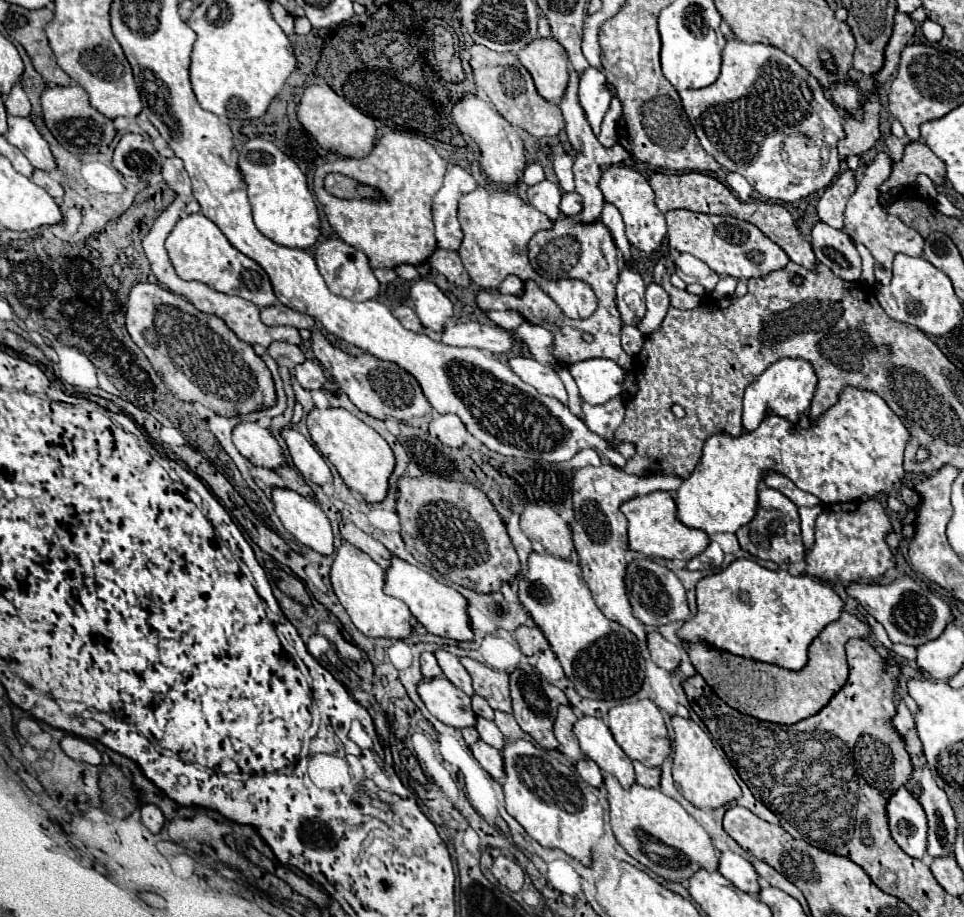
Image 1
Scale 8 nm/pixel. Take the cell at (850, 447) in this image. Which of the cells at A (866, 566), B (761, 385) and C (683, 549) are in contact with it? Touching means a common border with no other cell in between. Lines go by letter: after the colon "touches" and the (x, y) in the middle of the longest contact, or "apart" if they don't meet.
A: touches (849, 501)
B: touches (775, 414)
C: touches (687, 524)

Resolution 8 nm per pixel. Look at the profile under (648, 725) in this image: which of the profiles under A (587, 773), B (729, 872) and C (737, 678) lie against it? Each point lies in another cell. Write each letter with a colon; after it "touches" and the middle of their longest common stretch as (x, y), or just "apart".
A: apart
B: apart
C: apart

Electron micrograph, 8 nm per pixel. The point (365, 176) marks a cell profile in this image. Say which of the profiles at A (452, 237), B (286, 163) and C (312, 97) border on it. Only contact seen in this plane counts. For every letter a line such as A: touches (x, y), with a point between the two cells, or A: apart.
A: touches (432, 212)
B: touches (315, 197)
C: touches (370, 152)

